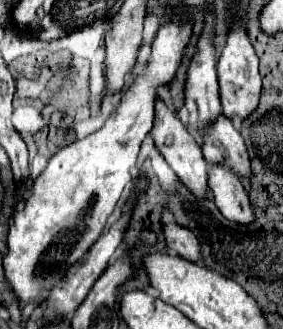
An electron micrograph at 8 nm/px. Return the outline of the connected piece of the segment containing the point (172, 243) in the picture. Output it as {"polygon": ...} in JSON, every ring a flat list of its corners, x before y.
{"polygon":[[164,224,162,226,164,238,166,238,166,246,172,254,178,254,186,260,200,260,200,246,194,244,194,234,178,224]]}

